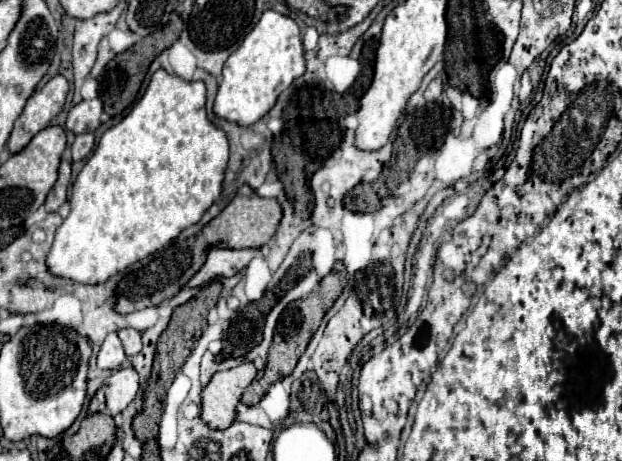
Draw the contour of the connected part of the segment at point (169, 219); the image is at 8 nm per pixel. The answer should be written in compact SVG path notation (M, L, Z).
M158 69L148 83L148 91L144 91L140 101L118 125L102 135L94 155L76 177L70 199L72 213L58 227L46 259L50 271L58 277L94 285L153 255L173 242L186 227L198 223L204 211L220 197L226 165L228 137L206 115L204 81L186 81Z

